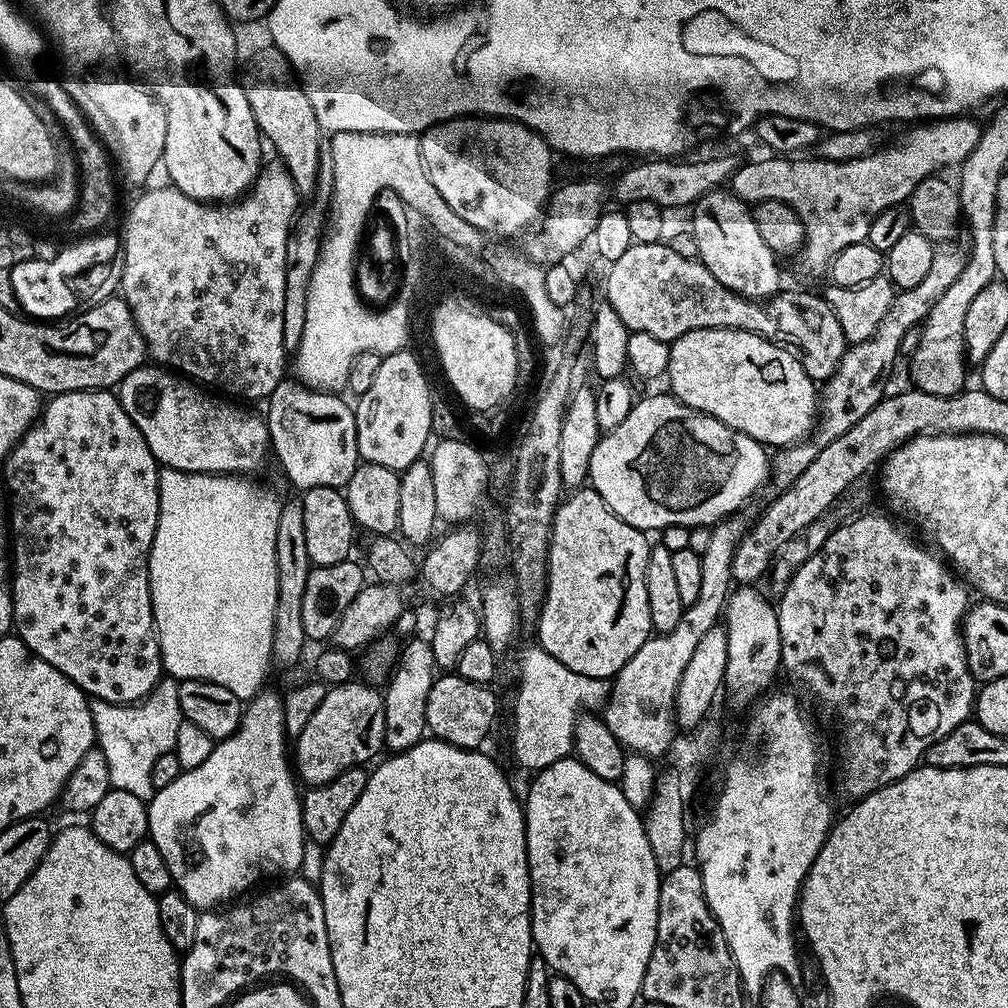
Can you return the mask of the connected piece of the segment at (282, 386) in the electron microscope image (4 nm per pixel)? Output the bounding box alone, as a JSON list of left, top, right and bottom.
[264,380,360,492]

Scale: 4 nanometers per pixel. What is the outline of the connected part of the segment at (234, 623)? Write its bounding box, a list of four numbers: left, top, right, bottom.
[148,467,282,702]

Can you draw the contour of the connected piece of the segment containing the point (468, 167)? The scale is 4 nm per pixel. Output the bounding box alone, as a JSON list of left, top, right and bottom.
[418,114,554,238]

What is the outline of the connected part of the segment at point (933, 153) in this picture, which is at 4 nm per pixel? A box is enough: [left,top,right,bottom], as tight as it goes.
[730,118,982,273]

